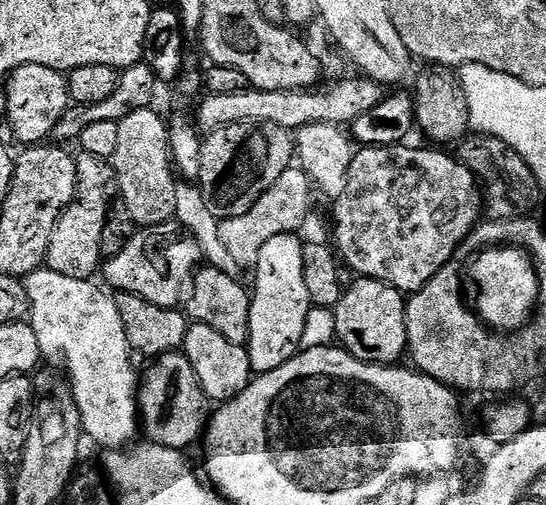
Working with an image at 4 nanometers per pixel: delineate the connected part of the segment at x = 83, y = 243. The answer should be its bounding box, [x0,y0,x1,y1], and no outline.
[46,152,118,279]

